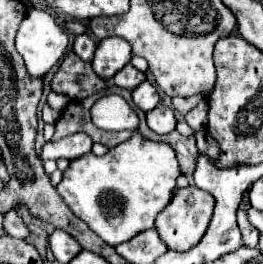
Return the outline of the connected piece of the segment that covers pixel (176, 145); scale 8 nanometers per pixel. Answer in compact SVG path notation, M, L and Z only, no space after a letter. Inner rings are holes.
M139 110L137 112L139 120L141 120L141 134L145 138L151 138L155 142L167 142L175 154L177 154L177 160L179 160L179 168L181 168L181 174L183 176L191 176L193 174L193 168L197 164L197 146L195 146L195 136L181 136L177 130L173 130L171 134L165 134L165 136L159 136L155 134L153 130L147 128L145 124L145 112Z

